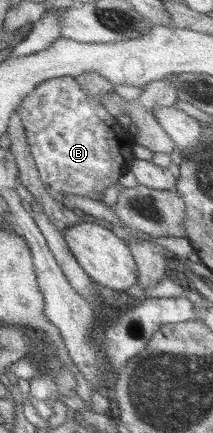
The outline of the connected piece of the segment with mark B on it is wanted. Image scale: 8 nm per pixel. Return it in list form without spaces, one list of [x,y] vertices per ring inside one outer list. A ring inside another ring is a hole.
[[[60,77],[53,78],[44,82],[39,83],[37,87],[29,95],[26,95],[19,107],[16,109],[21,126],[24,130],[24,135],[28,144],[29,153],[31,159],[34,162],[34,166],[37,170],[38,177],[44,184],[45,190],[54,198],[56,201],[62,202],[63,197],[75,196],[75,197],[85,197],[92,198],[95,200],[101,200],[103,190],[105,188],[117,184],[117,178],[127,174],[129,172],[129,166],[133,160],[133,155],[131,155],[131,148],[136,146],[133,141],[133,137],[129,135],[129,131],[121,129],[117,124],[113,116],[111,116],[108,111],[98,102],[89,99],[89,96],[85,95],[85,92],[81,91],[81,86],[77,85],[77,82],[73,77]]]

